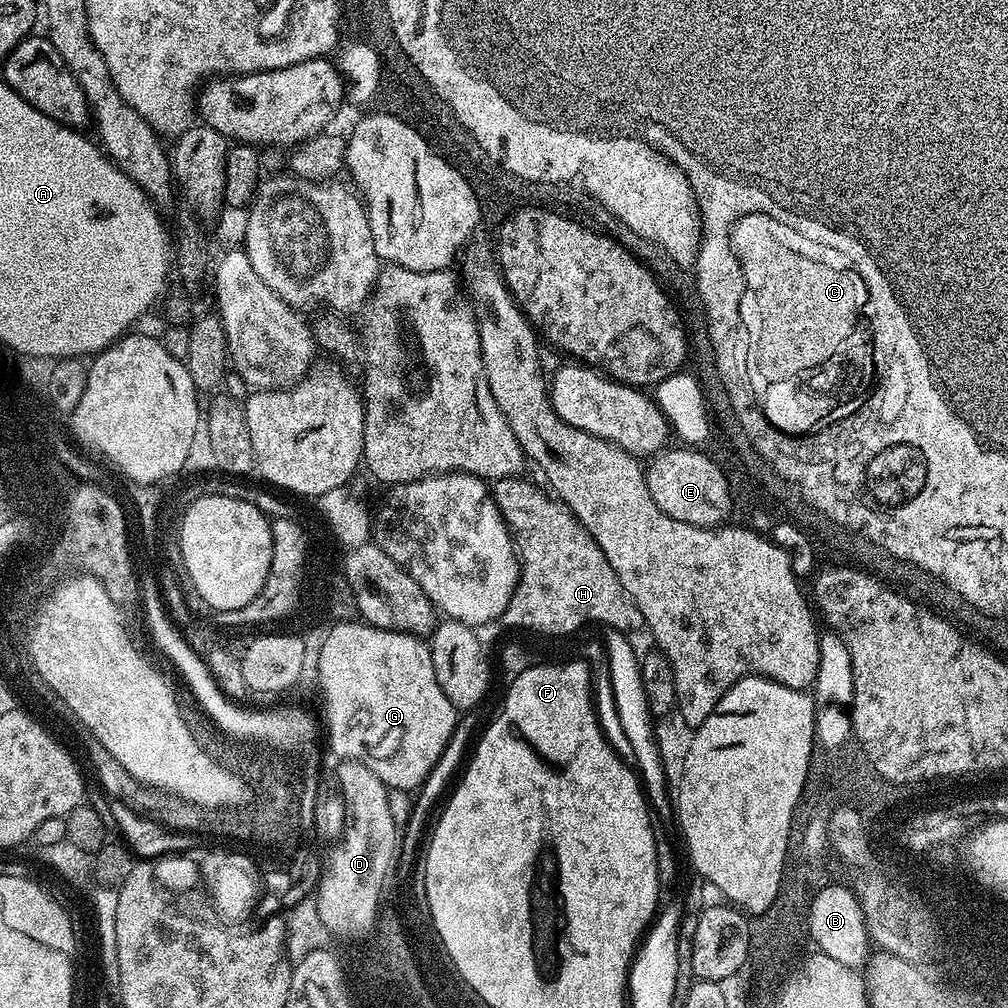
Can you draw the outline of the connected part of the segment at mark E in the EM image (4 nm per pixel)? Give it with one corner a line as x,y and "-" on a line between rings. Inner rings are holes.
692,446
669,447
651,457
646,468
646,479
654,502
670,518
693,524
699,528
714,528
725,523
724,520
734,512
731,491
727,478
717,466
711,455
698,452
-
672,448
672,449
671,449
-
669,451
669,452
668,452

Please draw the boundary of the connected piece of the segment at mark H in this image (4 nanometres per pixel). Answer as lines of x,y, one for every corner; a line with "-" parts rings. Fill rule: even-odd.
502,477
490,488
518,553
516,589
504,611
502,624
545,632
548,636
572,632
587,620
597,620
625,634
643,628
644,619
638,606
625,594
606,554
602,554
598,542
580,525
578,517
555,495
522,479

